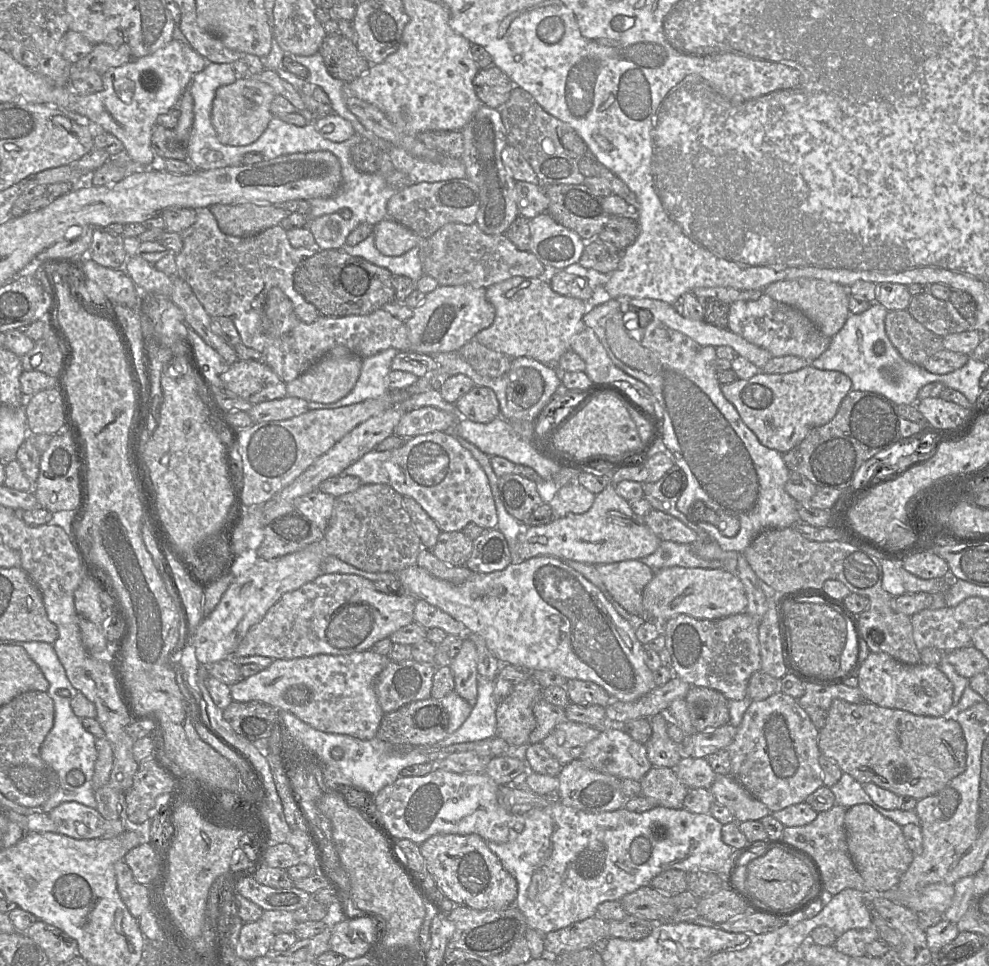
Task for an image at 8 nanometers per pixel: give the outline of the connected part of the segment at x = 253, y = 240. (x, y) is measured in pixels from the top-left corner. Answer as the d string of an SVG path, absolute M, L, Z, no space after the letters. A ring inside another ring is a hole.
M208 207L196 209L195 222L180 233L183 248L176 255L177 275L186 281L206 312L231 318L242 343L262 353L267 346L269 320L264 314L266 296L273 287L280 288L291 300L298 318L310 324L320 313L294 289L294 272L301 261L318 250L294 248L284 228L270 227L248 237L223 233Z

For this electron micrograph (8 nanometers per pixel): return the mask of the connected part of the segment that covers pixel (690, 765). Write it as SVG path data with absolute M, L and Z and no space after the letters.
M683 756L674 770L688 789L709 789L717 776L706 758Z

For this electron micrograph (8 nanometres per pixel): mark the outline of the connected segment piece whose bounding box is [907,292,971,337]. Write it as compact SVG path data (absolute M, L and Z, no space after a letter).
M930 292L913 295L907 308L925 328L944 337L971 329L971 325L949 300L941 300Z

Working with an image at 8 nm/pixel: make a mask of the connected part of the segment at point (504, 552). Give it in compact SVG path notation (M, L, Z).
M497 528L484 531L472 542L472 552L466 562L472 572L501 571L512 563L507 540Z

